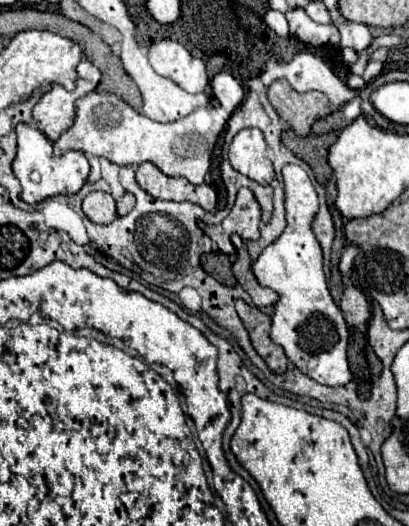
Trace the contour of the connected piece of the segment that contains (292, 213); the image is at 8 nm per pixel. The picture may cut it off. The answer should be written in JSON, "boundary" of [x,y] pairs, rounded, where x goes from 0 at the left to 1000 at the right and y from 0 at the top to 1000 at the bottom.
{"boundary":[[[721,312],[692,319],[697,342],[697,395],[702,433],[653,468],[619,498],[619,517],[643,544],[682,559],[667,593],[663,646],[692,658],[702,681],[751,715],[795,734],[844,734],[863,711],[848,684],[853,624],[834,586],[814,574],[800,529],[790,517],[790,479],[765,445],[765,411],[775,407],[780,380],[756,331]]]}

